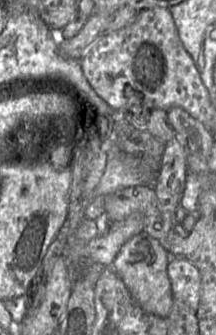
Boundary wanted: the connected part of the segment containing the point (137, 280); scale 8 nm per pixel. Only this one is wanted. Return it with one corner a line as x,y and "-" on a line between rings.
141,232
121,247
112,264
138,305
146,312
162,318
167,318
174,300
168,275
170,258
170,253
157,238

